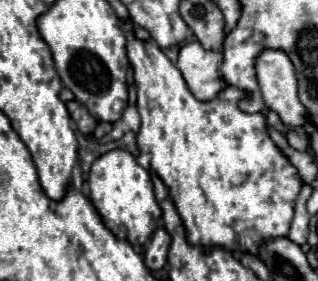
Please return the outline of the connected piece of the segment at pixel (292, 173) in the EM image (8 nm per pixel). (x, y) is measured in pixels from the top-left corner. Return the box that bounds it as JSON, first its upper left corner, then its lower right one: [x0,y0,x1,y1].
[120,20,302,252]

